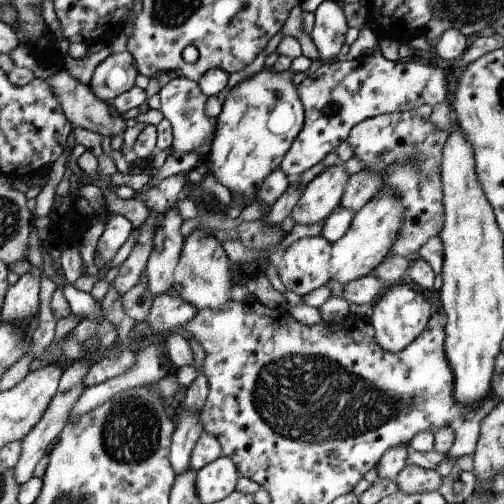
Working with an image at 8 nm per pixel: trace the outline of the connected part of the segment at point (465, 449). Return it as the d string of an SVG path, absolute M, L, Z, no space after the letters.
M498 398L485 400L482 406L475 410L472 418L456 422L453 425L455 429L454 442L452 448L447 453L449 456L448 462L436 468L442 477L450 474L456 458L464 455L472 456L474 454L479 439L480 423L499 402Z

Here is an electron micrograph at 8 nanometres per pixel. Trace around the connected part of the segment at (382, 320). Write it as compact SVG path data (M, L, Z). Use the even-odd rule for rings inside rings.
M407 282L386 288L382 296L373 304L370 324L375 328L376 342L382 350L391 353L403 351L425 330L428 319L434 310L422 293L412 289Z

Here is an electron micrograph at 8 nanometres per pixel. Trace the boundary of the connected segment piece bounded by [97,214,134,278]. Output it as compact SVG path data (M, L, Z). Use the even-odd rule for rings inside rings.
M111 214L105 224L105 229L97 243L97 250L105 260L105 268L100 271L102 278L107 275L110 269L111 260L116 256L118 249L128 240L134 227L124 216Z

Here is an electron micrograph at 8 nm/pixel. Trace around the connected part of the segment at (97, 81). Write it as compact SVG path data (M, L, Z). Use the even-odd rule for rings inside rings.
M124 51L109 55L99 63L88 86L100 100L111 104L117 96L134 86L139 73L134 57Z

